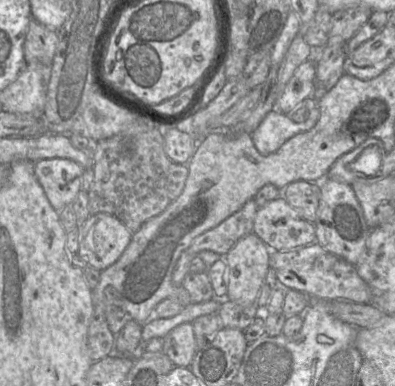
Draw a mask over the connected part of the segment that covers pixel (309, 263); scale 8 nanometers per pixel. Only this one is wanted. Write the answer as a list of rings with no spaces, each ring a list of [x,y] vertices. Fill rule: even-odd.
[[[317,243],[291,250],[271,251],[269,266],[276,273],[279,286],[284,289],[303,292],[316,300],[348,300],[359,304],[371,302],[370,289],[356,272],[355,266],[327,252]]]

